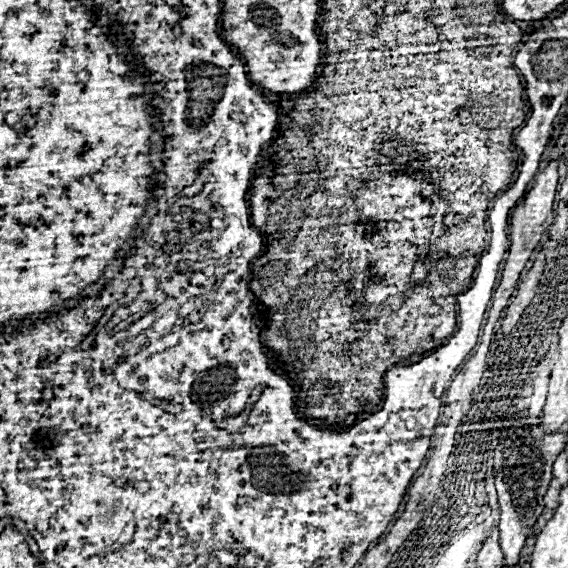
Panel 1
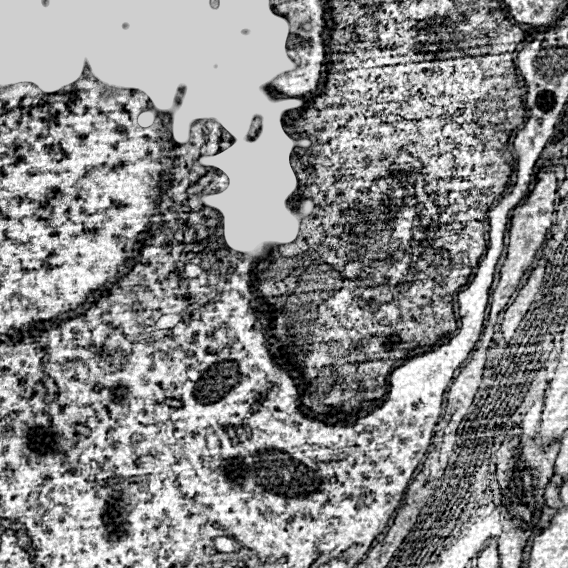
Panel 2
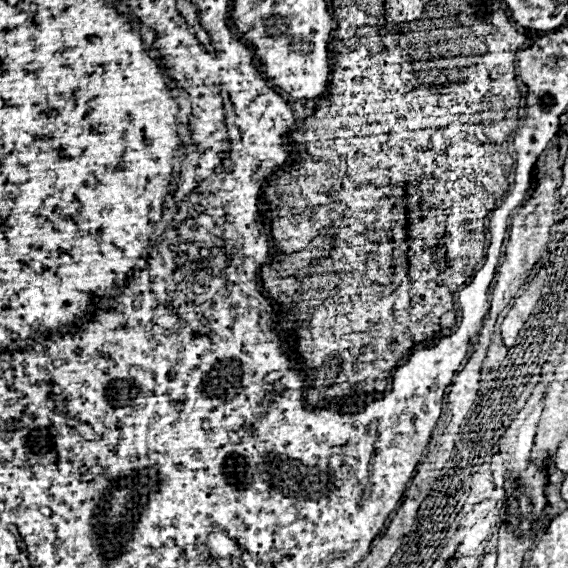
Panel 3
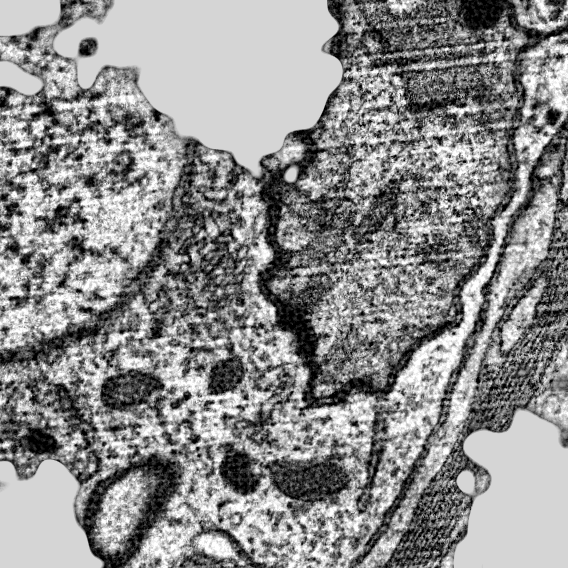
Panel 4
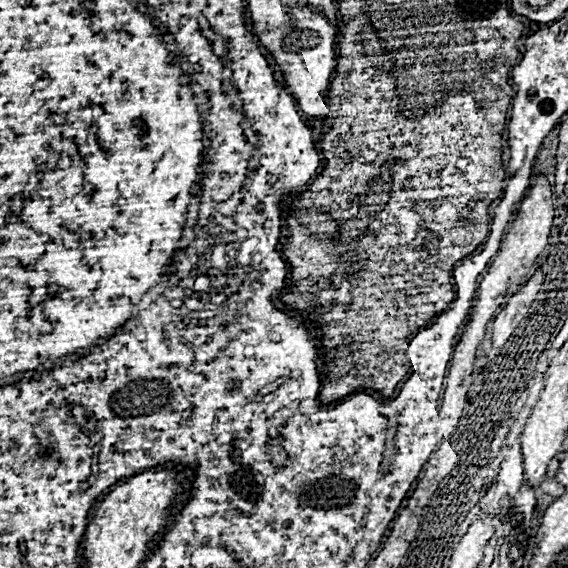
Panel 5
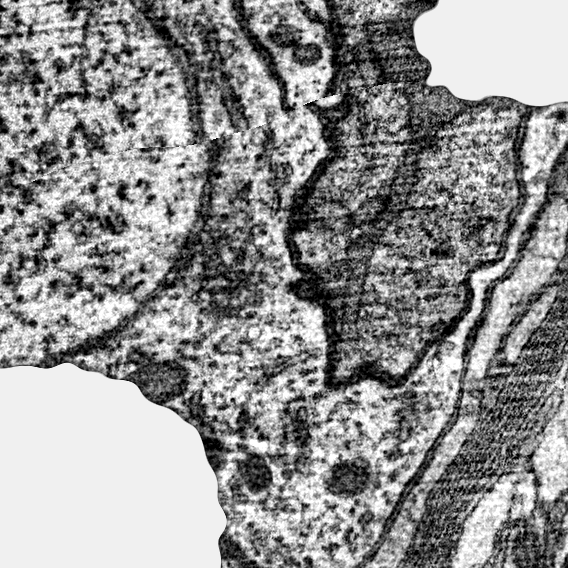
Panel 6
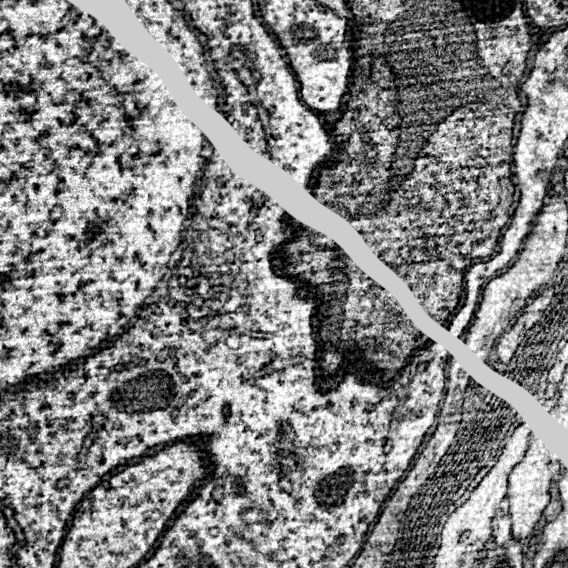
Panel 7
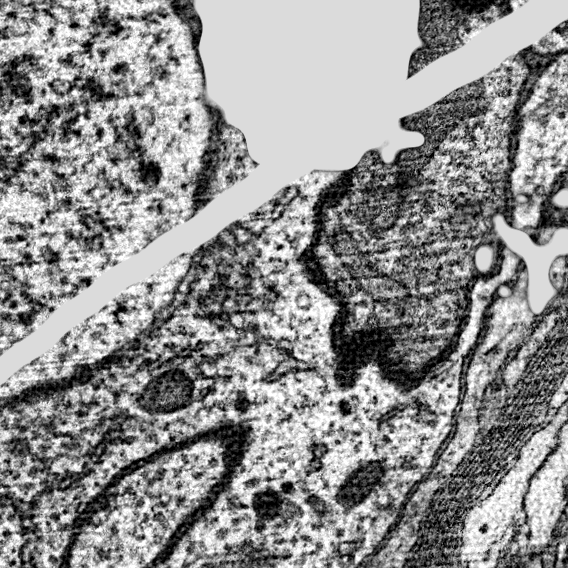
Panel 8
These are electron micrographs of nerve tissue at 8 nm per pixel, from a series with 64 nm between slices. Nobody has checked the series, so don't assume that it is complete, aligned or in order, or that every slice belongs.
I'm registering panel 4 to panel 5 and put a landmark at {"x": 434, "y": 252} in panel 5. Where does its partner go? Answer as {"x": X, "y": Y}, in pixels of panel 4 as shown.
{"x": 439, "y": 263}

